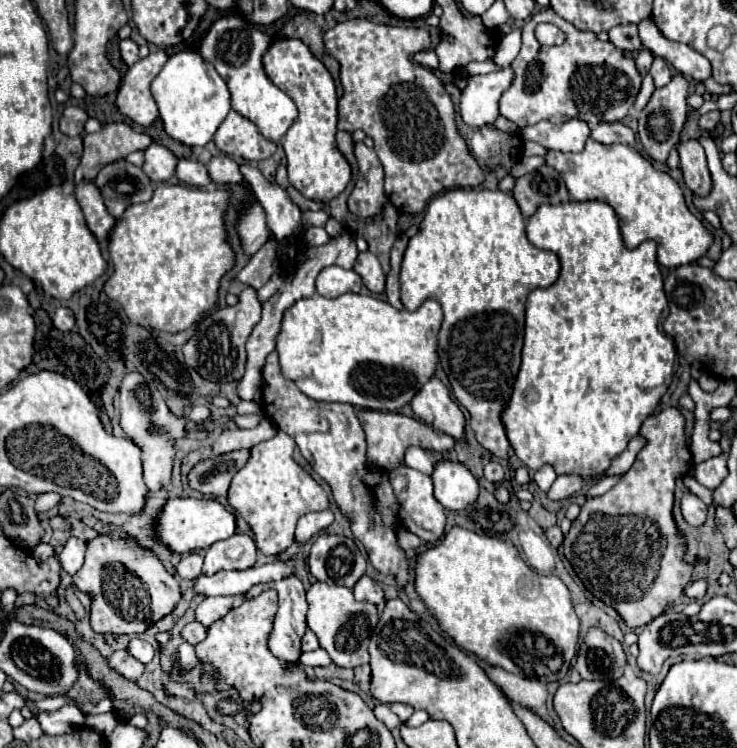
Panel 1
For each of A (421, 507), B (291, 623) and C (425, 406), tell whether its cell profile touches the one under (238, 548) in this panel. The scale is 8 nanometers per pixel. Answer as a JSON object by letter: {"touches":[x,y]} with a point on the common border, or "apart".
{"A":"apart","B":"apart","C":"apart"}

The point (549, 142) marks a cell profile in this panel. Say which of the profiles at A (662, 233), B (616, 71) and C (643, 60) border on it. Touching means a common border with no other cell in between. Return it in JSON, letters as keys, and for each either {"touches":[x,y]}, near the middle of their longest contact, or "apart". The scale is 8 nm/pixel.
{"A":{"touches":[570,151]},"B":{"touches":[558,123]},"C":"apart"}

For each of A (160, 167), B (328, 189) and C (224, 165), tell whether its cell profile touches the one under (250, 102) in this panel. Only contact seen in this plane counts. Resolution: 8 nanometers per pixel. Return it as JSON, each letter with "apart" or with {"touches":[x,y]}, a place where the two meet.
{"A":"apart","B":{"touches":[279,89]},"C":"apart"}

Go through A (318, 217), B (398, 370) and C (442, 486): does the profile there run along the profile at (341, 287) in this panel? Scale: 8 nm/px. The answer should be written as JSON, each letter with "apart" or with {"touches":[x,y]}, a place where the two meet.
{"A":"apart","B":{"touches":[338,295]},"C":"apart"}

